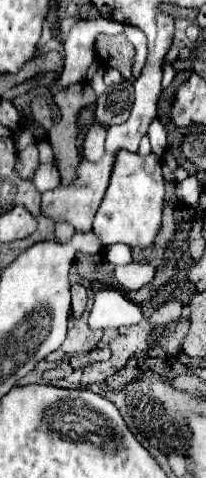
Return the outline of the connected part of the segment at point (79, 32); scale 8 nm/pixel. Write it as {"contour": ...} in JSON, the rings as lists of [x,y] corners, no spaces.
{"contour":[[[104,17],[86,19],[74,25],[64,41],[64,69],[56,81],[58,91],[86,79],[86,71],[90,67],[92,45],[98,33],[120,35],[122,31],[124,31],[122,23],[114,19],[104,19]]]}

